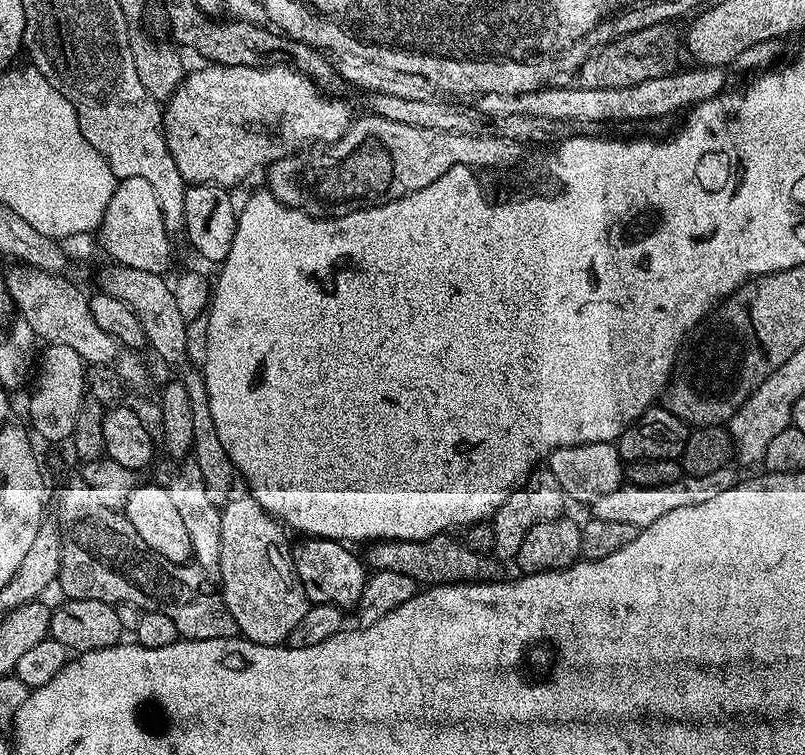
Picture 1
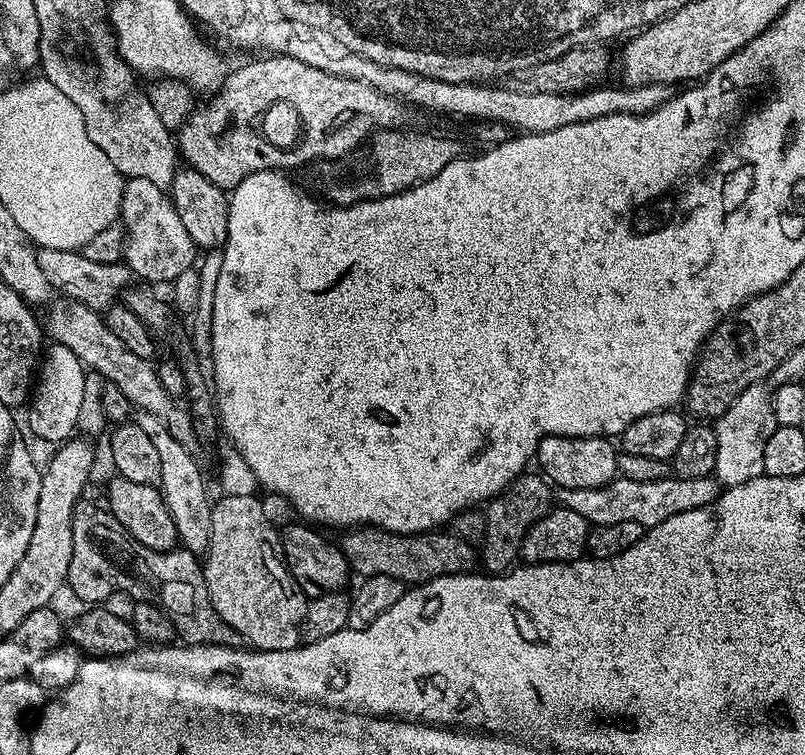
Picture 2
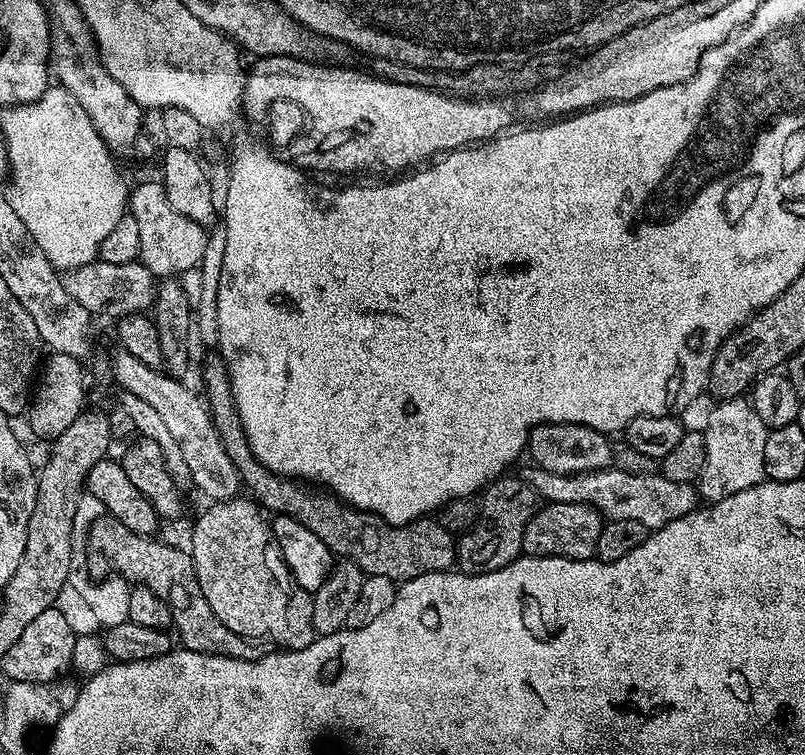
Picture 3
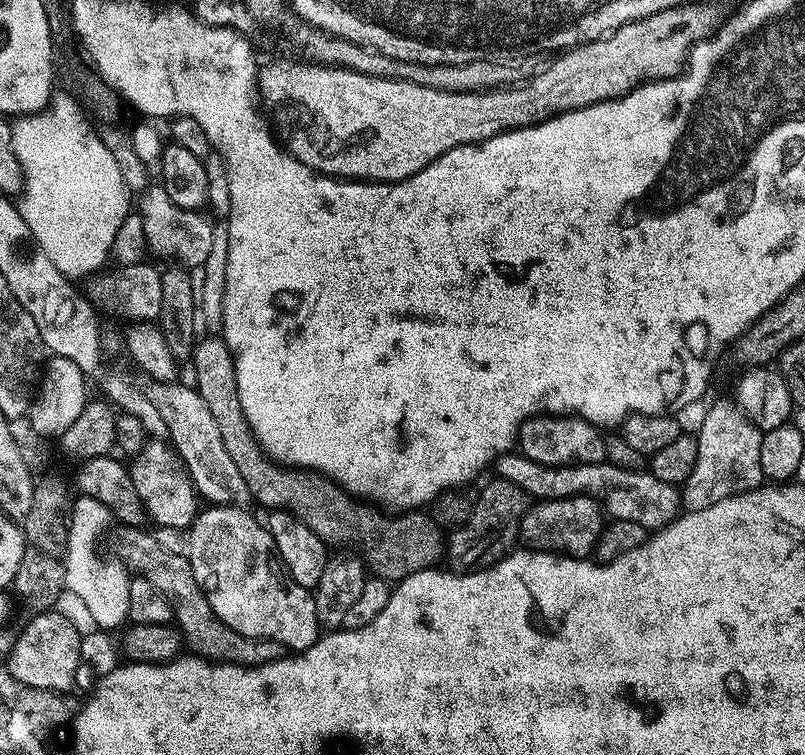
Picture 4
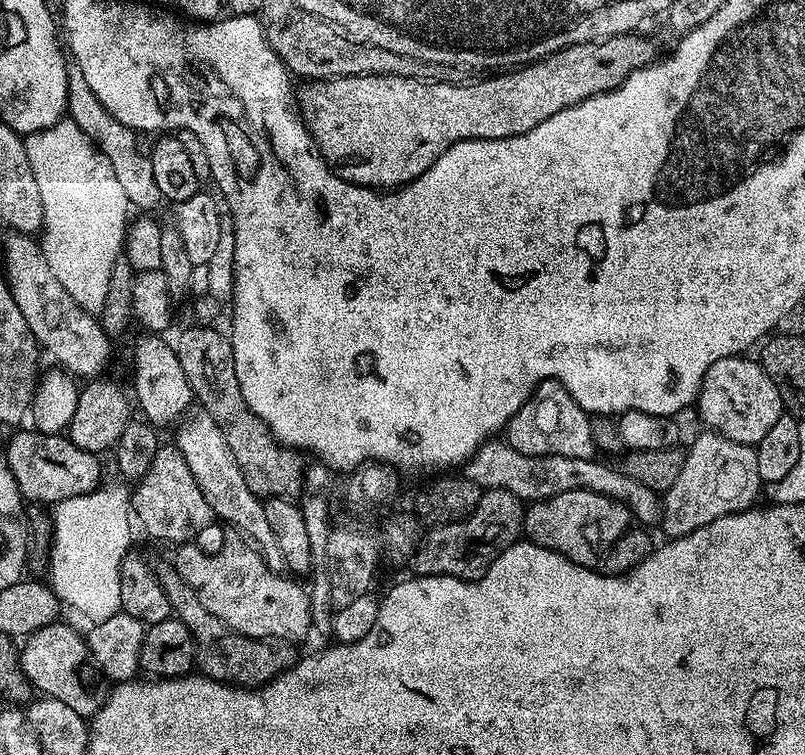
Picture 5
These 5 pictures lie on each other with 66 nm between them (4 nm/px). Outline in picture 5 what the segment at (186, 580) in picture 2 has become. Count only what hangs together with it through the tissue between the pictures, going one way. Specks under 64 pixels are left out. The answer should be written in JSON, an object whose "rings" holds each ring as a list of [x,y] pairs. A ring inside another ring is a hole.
{"rings":[[[175,567],[160,568],[158,572],[160,584],[166,590],[168,600],[172,603],[172,611],[182,623],[188,627],[192,640],[196,644],[196,664],[199,671],[211,680],[221,680],[224,684],[234,684],[242,688],[259,689],[261,684],[267,684],[275,676],[280,675],[286,668],[293,668],[298,659],[297,645],[286,640],[255,640],[252,636],[244,636],[232,628],[227,628],[222,621],[214,618],[206,606],[198,598],[198,594],[180,576]]]}

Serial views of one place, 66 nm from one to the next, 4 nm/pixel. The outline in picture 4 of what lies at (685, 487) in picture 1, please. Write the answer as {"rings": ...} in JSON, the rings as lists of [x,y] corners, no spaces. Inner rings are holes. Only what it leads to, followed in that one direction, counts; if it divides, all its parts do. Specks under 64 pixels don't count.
{"rings":[[[505,454],[494,461],[495,475],[506,482],[514,482],[529,498],[557,500],[571,496],[590,496],[612,520],[638,522],[638,526],[659,530],[671,524],[682,512],[682,496],[677,485],[654,478],[651,471],[619,468],[610,463],[563,464],[546,466],[519,454]]]}

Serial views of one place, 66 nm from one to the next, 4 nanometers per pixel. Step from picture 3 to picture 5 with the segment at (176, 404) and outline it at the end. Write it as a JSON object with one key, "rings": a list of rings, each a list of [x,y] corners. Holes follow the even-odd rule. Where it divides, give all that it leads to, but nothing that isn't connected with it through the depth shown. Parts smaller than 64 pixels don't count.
{"rings":[[[203,410],[194,412],[179,421],[174,444],[179,448],[182,458],[186,458],[186,466],[190,466],[190,474],[194,474],[198,490],[202,490],[217,521],[225,520],[238,531],[245,532],[249,536],[245,537],[255,545],[269,565],[279,565],[280,551],[274,542],[274,530],[270,530],[270,525],[266,523],[266,510],[261,497],[255,496],[250,486],[246,486],[246,478],[242,478],[242,470],[238,470],[238,462],[234,462],[234,454],[230,454],[230,446],[226,446],[222,430],[214,426],[214,420]]]}

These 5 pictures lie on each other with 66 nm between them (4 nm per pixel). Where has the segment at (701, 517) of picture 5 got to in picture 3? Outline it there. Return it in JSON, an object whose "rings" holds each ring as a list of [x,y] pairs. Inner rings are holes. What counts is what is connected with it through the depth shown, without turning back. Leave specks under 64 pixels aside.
{"rings":[[[747,399],[720,400],[717,405],[702,425],[706,456],[698,477],[698,496],[704,502],[715,502],[730,494],[738,494],[755,484],[763,484],[766,479],[762,450],[766,450],[770,430]]]}

